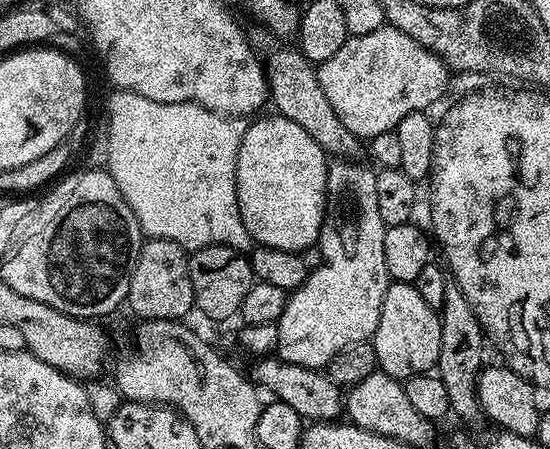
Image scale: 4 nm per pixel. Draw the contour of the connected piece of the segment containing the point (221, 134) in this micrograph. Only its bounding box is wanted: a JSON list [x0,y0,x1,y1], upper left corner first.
[106,90,254,253]

